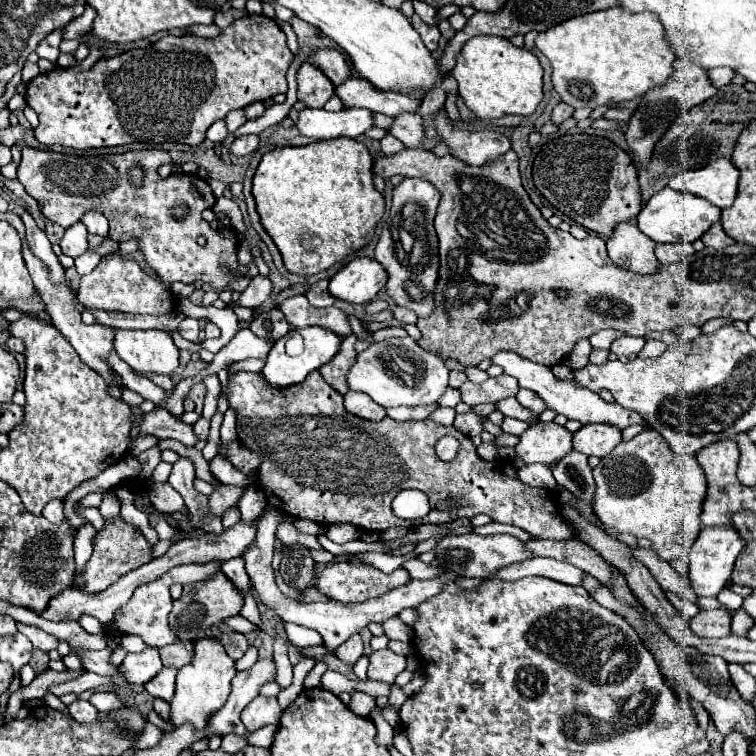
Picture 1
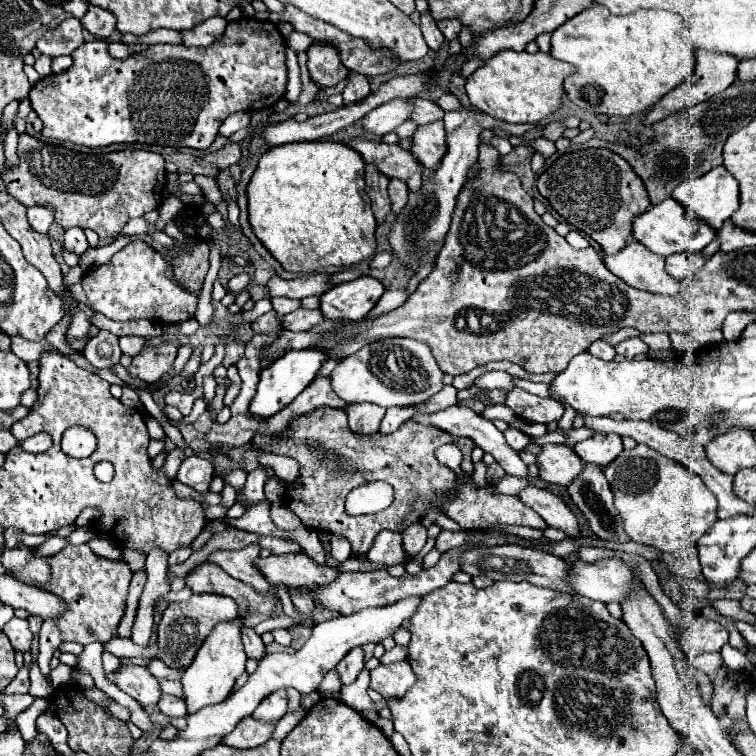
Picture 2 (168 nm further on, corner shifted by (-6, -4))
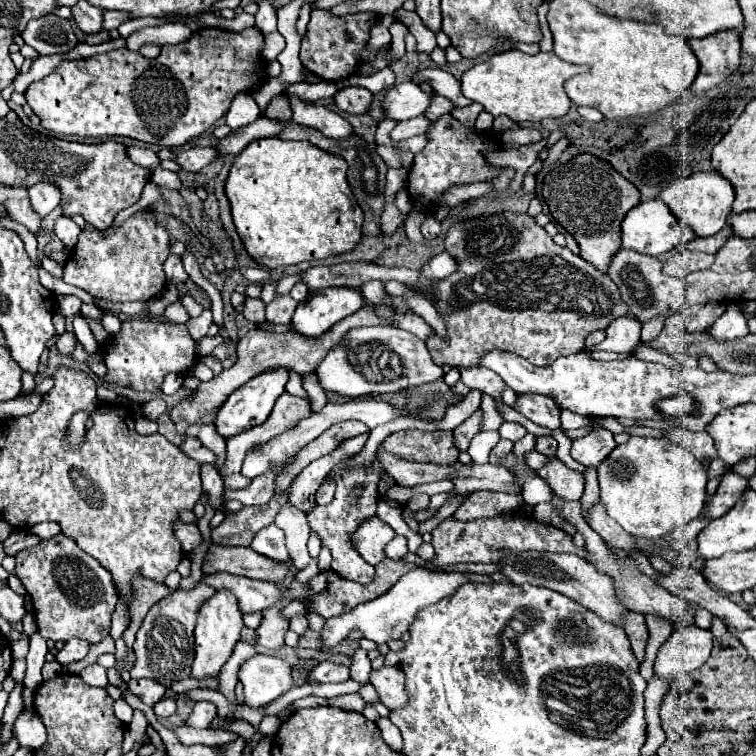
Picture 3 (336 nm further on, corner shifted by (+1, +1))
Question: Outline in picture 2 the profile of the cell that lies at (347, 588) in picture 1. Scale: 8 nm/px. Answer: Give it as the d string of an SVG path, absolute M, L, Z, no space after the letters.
M288 553L288 555L270 555L270 557L256 557L254 567L266 577L268 583L280 585L284 583L286 587L314 587L316 583L328 583L328 579L334 579L338 573L328 567L316 565L312 559L308 559L304 553Z

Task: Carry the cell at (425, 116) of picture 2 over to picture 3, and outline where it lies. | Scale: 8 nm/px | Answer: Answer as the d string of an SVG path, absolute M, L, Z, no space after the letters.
M433 96L433 102L429 104L429 110L425 112L425 118L437 120L437 118L441 118L443 114L449 114L451 110L453 110L451 100L447 100L447 98L443 98L443 96Z

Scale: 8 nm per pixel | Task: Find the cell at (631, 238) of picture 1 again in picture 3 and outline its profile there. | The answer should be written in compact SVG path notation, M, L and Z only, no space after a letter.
M621 248L609 262L609 276L619 286L621 296L629 304L631 314L641 322L661 314L665 316L675 314L687 306L685 282L673 276L665 276L661 272L661 262L653 256L643 256L643 254L637 254L635 250Z

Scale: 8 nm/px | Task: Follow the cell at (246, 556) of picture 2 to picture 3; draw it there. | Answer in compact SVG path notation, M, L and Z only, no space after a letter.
M177 522L177 538L179 538L185 552L193 552L197 546L203 544L203 534L193 524Z

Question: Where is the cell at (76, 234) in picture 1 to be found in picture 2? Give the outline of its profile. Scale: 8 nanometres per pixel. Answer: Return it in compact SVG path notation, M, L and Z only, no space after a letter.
M80 227L66 229L64 249L66 249L66 251L74 251L74 253L84 253L84 251L88 249L88 241L86 241L84 229L80 229Z

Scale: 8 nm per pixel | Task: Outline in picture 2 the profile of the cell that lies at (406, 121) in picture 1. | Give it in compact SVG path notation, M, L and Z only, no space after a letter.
M428 123L418 127L416 135L412 137L412 155L424 163L426 169L438 169L442 157L446 155L446 131L444 123Z

